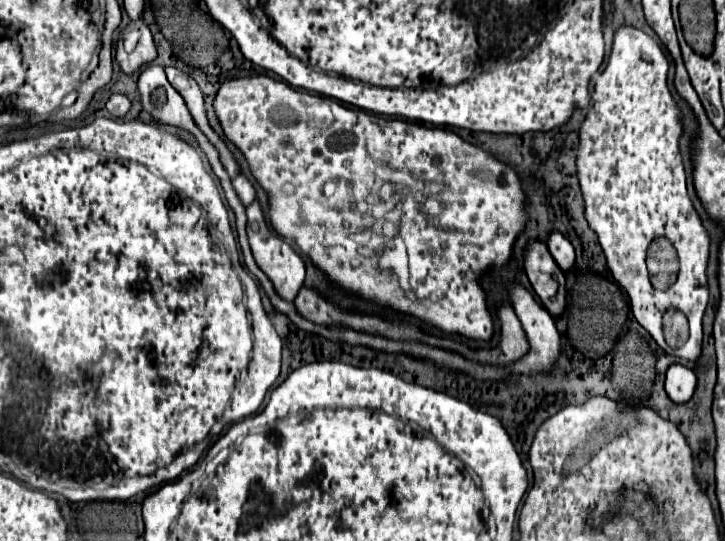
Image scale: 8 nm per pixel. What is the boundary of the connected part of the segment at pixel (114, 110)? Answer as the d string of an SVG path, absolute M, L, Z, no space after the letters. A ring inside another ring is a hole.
M111 94L109 100L107 100L107 110L113 114L113 116L125 116L129 112L129 98L123 96L123 94Z

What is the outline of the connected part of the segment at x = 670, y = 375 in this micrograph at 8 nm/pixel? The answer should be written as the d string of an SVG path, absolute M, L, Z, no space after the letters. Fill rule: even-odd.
M671 364L667 370L667 378L665 378L665 390L673 402L683 404L693 396L695 382L697 378L691 368L683 364Z

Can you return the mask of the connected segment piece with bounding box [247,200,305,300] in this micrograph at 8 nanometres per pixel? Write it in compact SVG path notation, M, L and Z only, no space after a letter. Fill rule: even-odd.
M253 200L253 204L247 206L247 218L249 218L249 222L247 222L247 234L249 234L249 242L251 242L251 250L253 250L253 256L257 260L257 266L269 276L269 280L277 288L279 296L283 296L285 300L295 300L295 296L297 296L297 292L299 292L299 288L303 286L303 280L305 280L305 262L291 248L291 244L285 242L285 238L279 236L267 224L259 200Z

